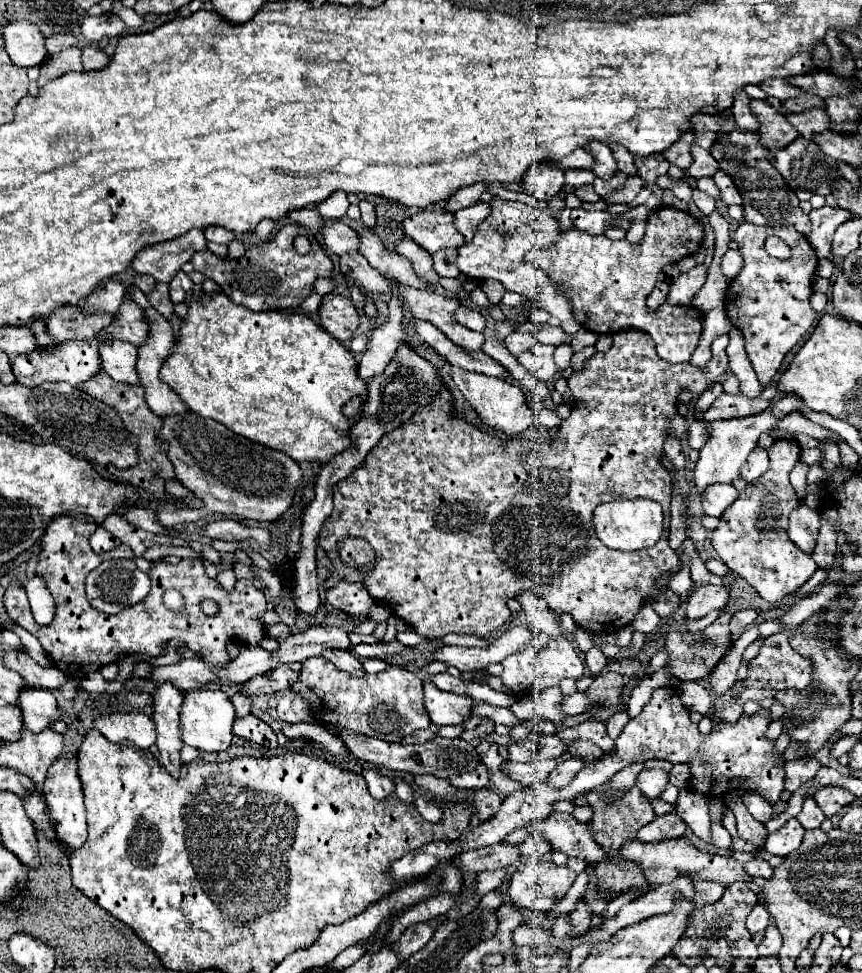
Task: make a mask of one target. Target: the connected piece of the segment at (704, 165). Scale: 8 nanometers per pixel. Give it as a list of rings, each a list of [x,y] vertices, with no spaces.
[[[692,144],[690,154],[692,154],[692,164],[688,168],[684,168],[684,174],[690,176],[690,178],[698,180],[698,178],[704,178],[704,176],[712,176],[720,168],[718,162],[710,156],[710,152],[700,148],[698,144]]]

